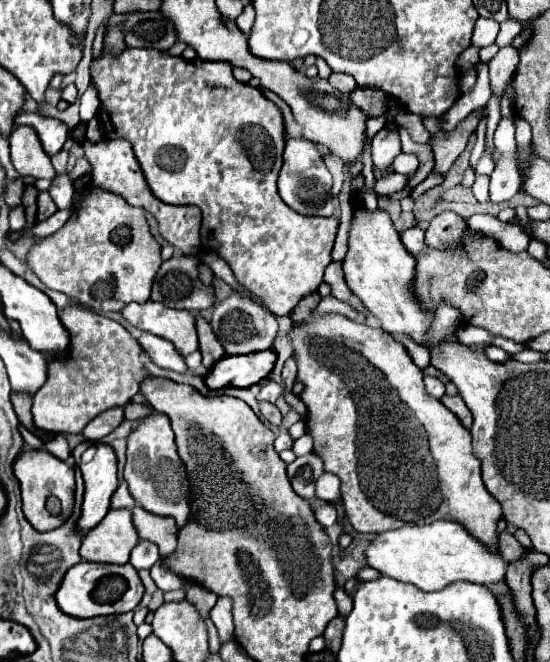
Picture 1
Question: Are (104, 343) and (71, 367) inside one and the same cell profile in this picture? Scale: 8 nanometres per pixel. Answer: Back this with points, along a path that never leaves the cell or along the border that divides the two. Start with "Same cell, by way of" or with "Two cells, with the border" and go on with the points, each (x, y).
Same cell, by way of (77, 359)

